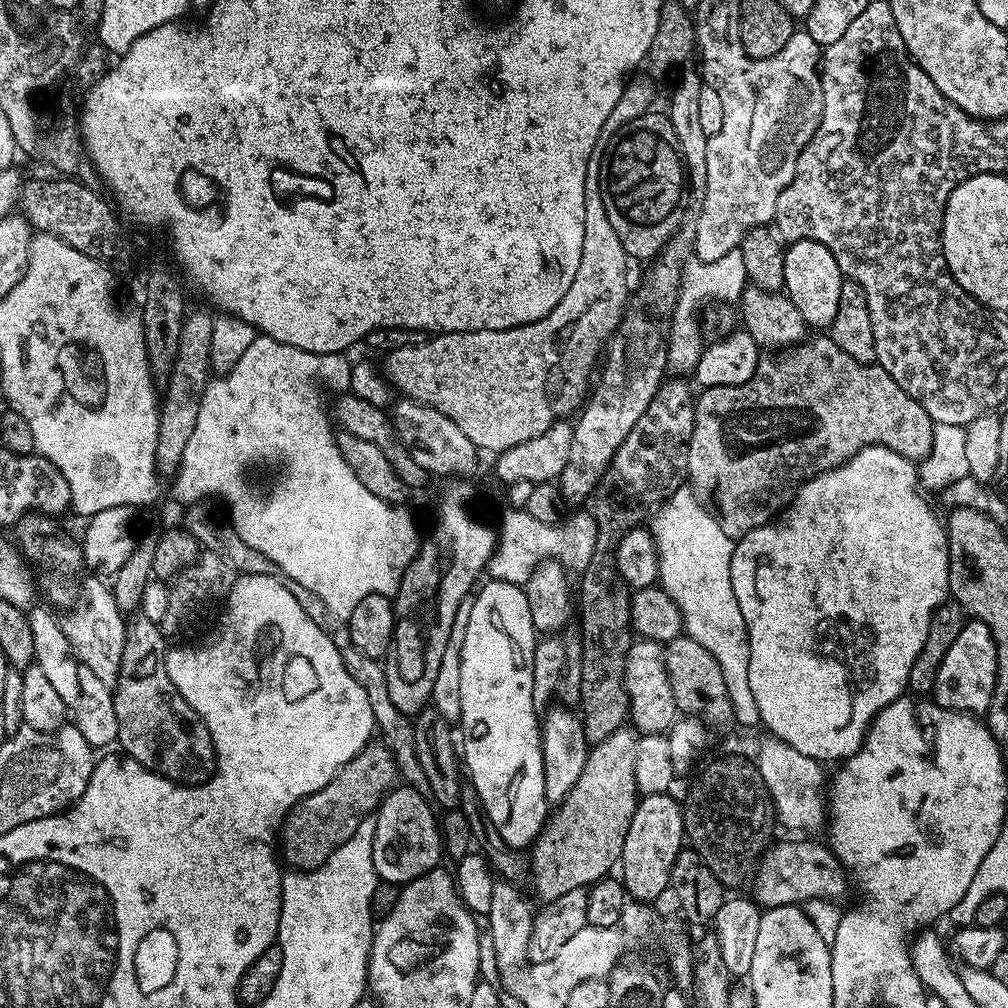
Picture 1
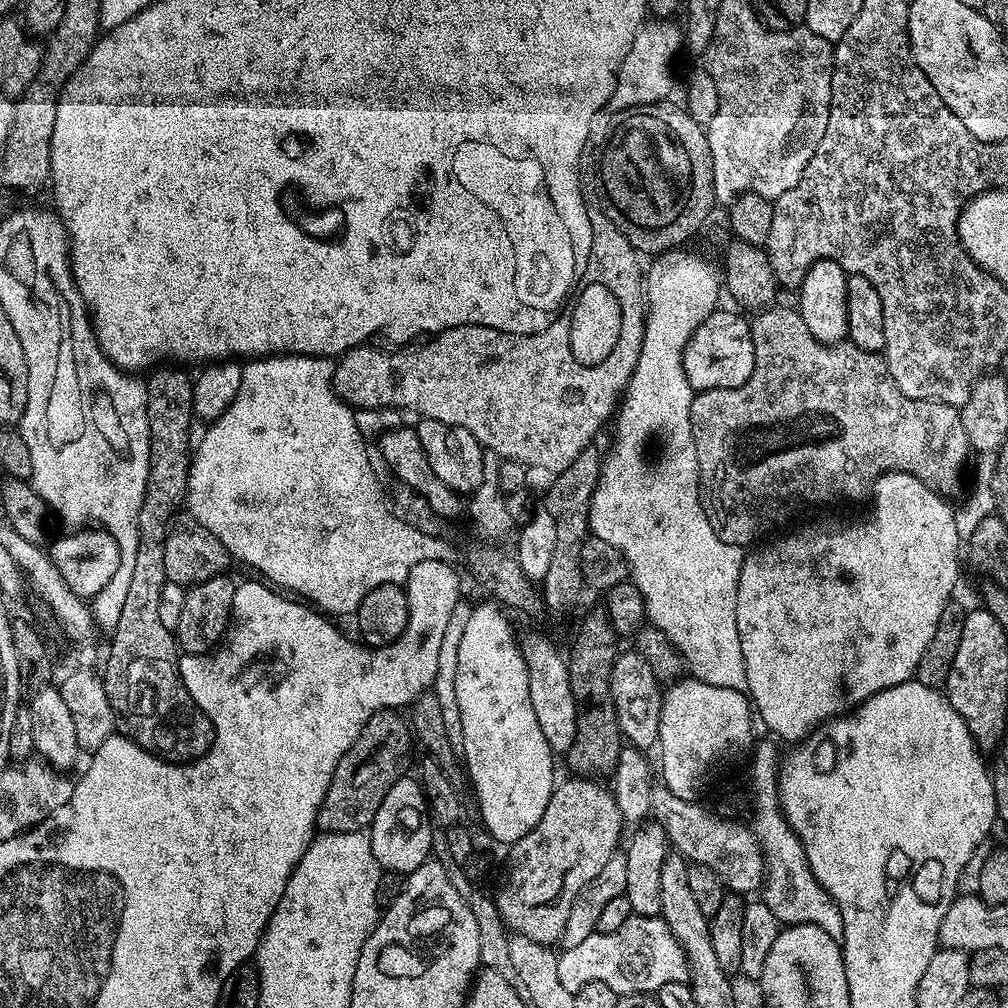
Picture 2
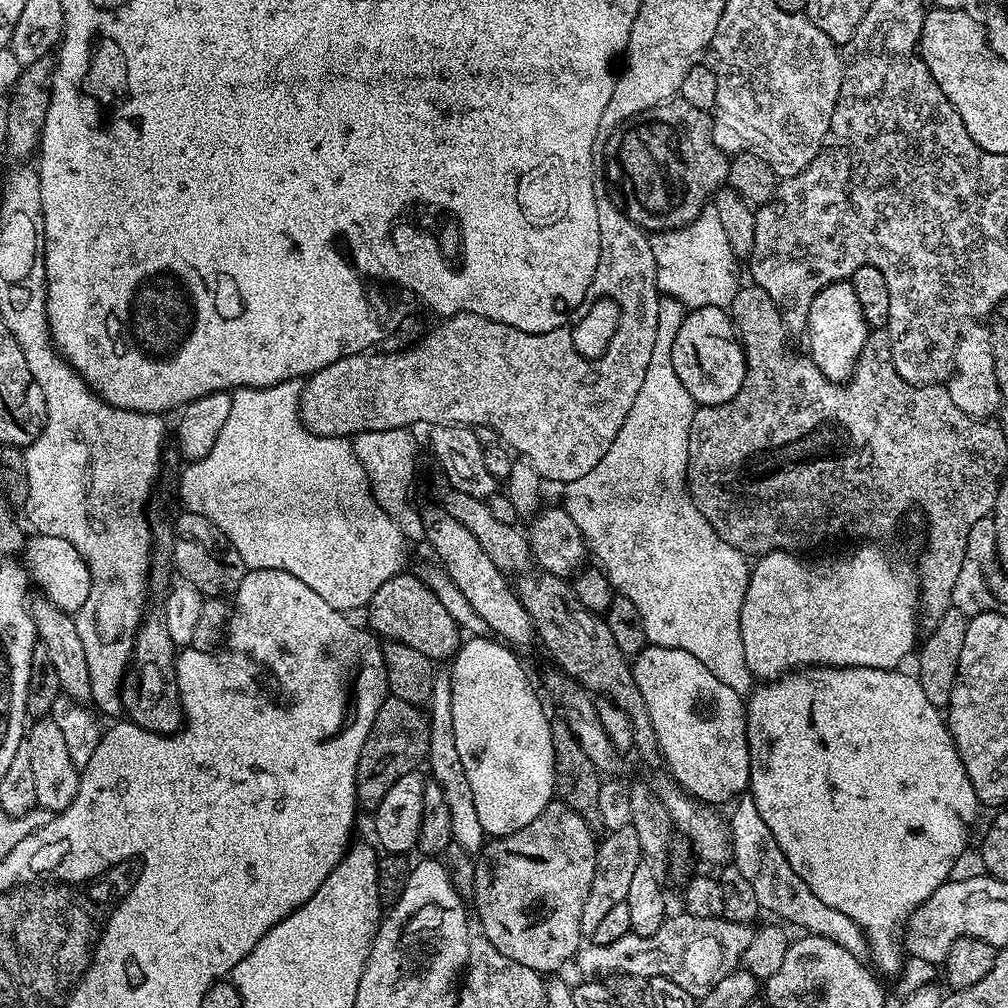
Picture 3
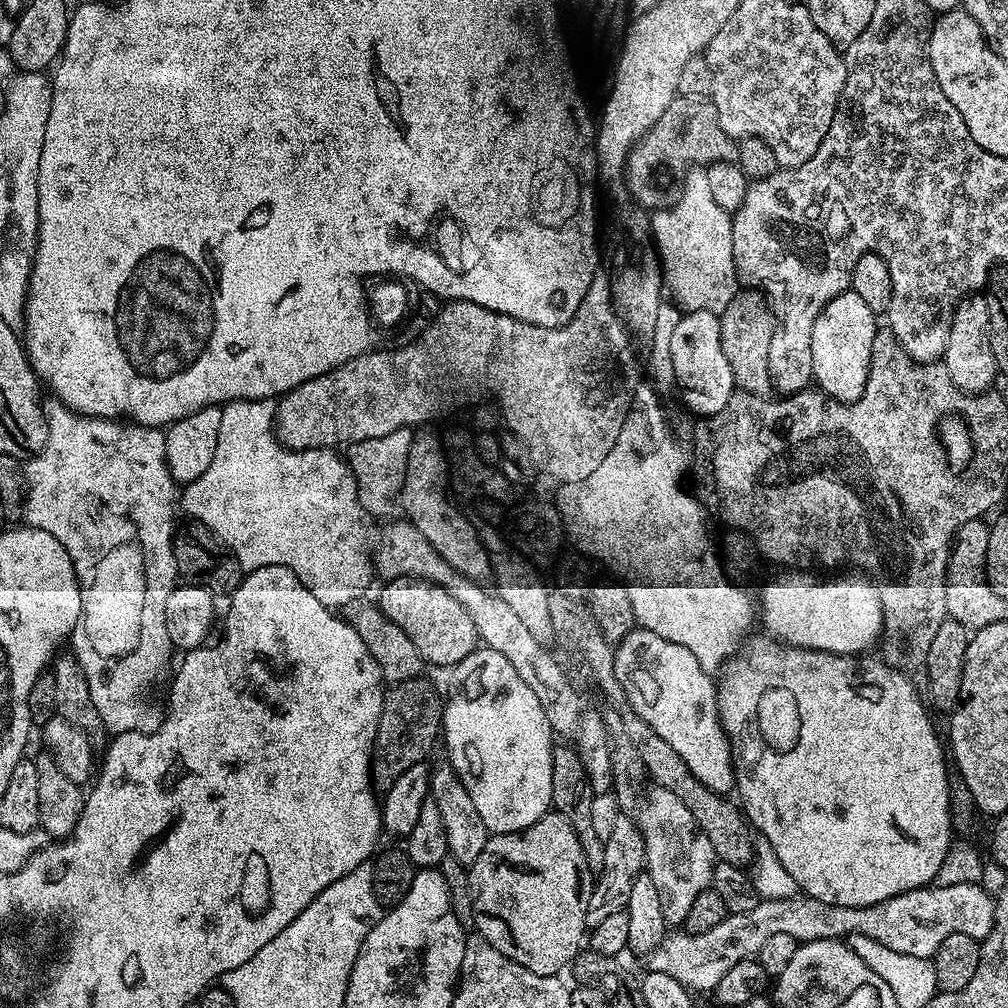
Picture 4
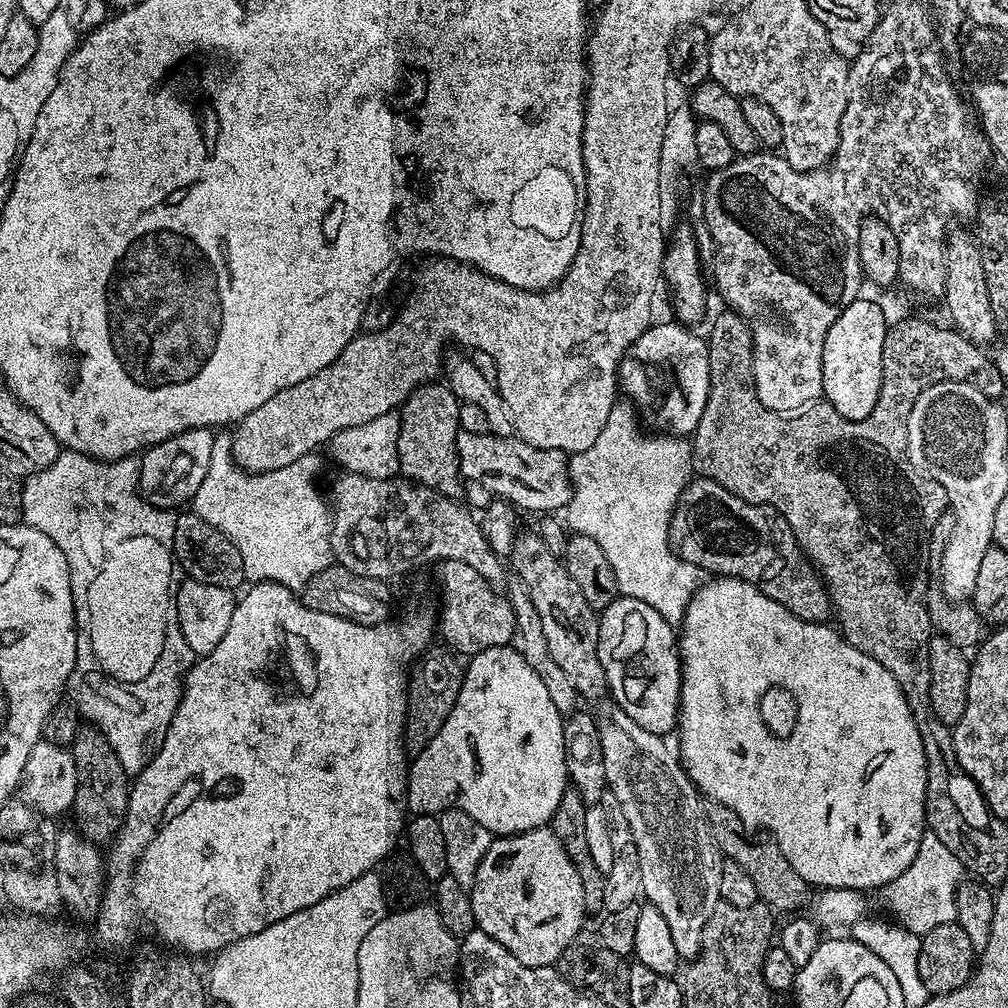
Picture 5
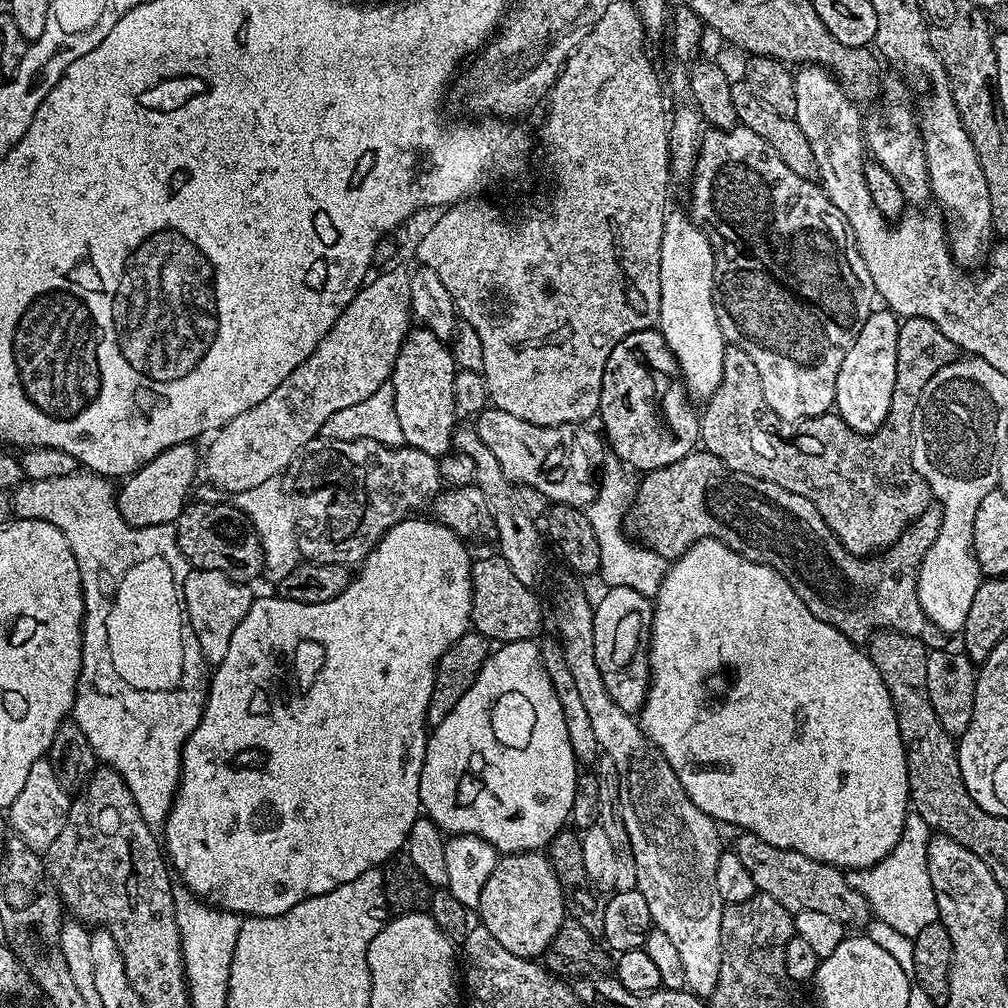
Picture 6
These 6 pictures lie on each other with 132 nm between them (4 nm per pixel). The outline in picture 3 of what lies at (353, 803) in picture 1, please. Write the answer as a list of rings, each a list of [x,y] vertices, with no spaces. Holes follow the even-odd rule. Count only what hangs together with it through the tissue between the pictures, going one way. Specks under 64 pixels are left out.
[[[389,694],[382,702],[378,714],[374,714],[374,726],[356,767],[356,802],[361,809],[376,809],[386,798],[386,790],[402,778],[402,774],[417,771],[428,758],[428,720],[419,707],[400,701]]]

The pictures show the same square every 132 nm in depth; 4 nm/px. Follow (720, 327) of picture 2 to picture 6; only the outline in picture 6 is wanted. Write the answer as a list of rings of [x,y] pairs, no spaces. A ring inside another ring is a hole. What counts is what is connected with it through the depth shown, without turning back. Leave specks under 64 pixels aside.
[[[655,327],[626,334],[626,338],[622,338],[622,342],[618,342],[614,350],[610,350],[610,358],[606,358],[606,370],[602,374],[598,420],[604,423],[602,432],[611,455],[613,452],[617,456],[613,457],[621,465],[629,469],[637,468],[640,474],[647,474],[686,458],[697,447],[700,418],[697,409],[688,405],[690,395],[683,380],[677,378],[680,375],[681,370],[675,355],[667,345],[666,338]]]

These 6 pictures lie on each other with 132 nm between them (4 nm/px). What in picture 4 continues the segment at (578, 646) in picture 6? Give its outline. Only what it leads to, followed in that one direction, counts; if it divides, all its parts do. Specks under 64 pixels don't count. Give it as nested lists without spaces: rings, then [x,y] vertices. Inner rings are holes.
[[[659,786],[647,789],[638,823],[644,836],[646,874],[658,889],[658,898],[662,898],[664,921],[669,926],[683,925],[690,914],[690,906],[694,906],[694,898],[711,889],[712,871],[718,863],[714,846],[710,846],[710,838],[706,838],[698,822],[694,822],[694,814],[686,810],[682,798]]]

